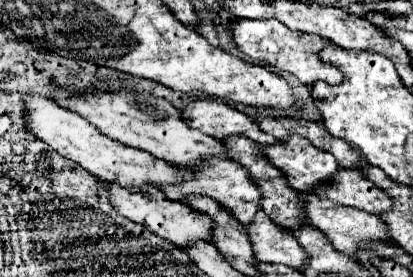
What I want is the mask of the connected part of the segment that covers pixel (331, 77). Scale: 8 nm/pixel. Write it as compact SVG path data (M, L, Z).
M248 18L236 22L232 34L234 34L234 42L236 42L240 52L248 54L254 60L266 62L278 70L286 70L286 72L294 74L302 84L312 86L314 82L324 80L326 84L336 86L344 78L344 74L336 66L324 62L318 56L318 52L324 46L332 46L332 42L326 42L320 36L310 36L304 32L292 32L282 22L276 22L276 20L248 20Z

